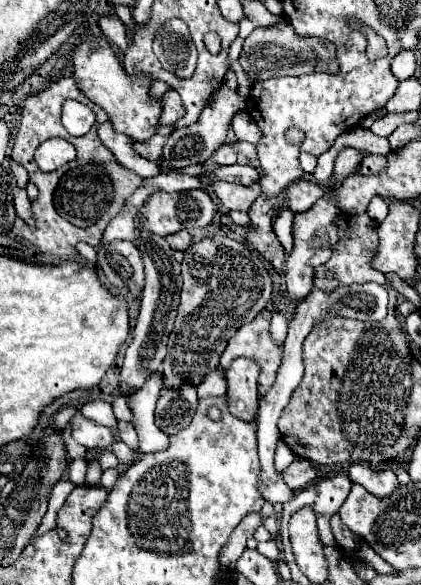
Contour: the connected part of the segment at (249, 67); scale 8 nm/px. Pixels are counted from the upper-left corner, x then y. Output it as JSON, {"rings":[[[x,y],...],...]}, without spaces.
{"rings":[[[281,17],[281,25],[273,25],[273,29],[255,29],[243,41],[239,63],[251,81],[271,79],[277,75],[305,75],[313,71],[325,71],[325,73],[337,71],[335,45],[321,41],[319,37],[297,37],[297,33],[293,33],[293,25],[289,25],[289,19],[285,17]]]}

